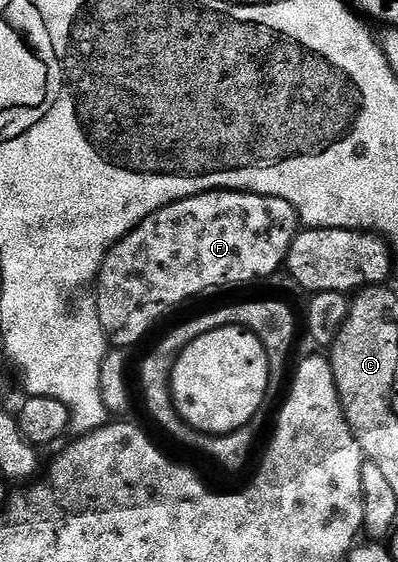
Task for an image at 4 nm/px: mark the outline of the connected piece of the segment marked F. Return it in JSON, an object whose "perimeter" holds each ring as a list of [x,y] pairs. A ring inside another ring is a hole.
{"perimeter":[[[214,189],[177,199],[146,217],[107,252],[94,282],[94,316],[99,318],[108,342],[115,347],[135,345],[170,309],[190,297],[199,297],[222,285],[247,285],[258,277],[271,277],[287,263],[289,247],[299,233],[301,222],[293,203],[244,193],[237,189]]]}

